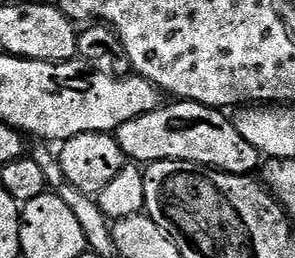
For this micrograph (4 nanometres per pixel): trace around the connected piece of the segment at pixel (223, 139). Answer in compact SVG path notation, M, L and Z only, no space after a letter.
M176 99L161 104L159 109L138 119L130 119L130 123L122 123L114 136L125 158L132 163L189 161L219 169L222 173L237 173L240 177L255 174L255 169L257 172L262 165L262 154L251 143L246 143L246 139L242 139L242 134L238 132L238 127L234 127L227 112L193 101Z

